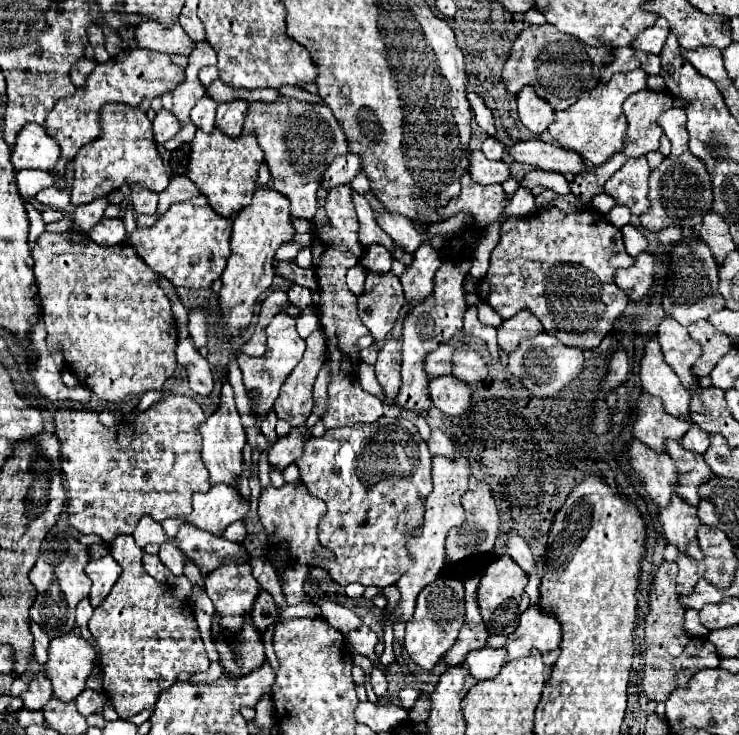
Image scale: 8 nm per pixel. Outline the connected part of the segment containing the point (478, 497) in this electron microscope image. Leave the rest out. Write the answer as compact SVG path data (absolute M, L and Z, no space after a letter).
M480 480L476 490L468 490L462 496L462 506L466 508L466 522L458 528L452 528L452 532L446 538L446 552L448 552L448 562L458 562L476 554L486 554L494 548L496 536L500 532L500 510L496 506L496 500L492 496L492 488L486 480Z

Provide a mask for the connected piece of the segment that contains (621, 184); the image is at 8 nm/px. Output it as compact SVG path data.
M646 156L640 158L628 158L626 164L606 182L604 192L610 194L616 204L628 206L632 214L640 216L648 212L648 176L650 166L646 162Z

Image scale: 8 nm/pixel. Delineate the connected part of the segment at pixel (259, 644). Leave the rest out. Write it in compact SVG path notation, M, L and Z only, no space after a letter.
M244 616L244 626L240 632L234 632L230 638L226 638L226 644L234 652L234 660L240 668L240 676L246 676L260 668L266 662L264 642L260 630L254 626L250 616Z

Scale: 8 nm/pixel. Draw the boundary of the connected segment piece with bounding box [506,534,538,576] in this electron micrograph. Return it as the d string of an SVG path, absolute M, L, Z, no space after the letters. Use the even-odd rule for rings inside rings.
M516 534L508 536L508 548L506 552L524 568L524 572L530 572L532 576L536 576L536 564L534 564L534 554L530 550L530 546Z

